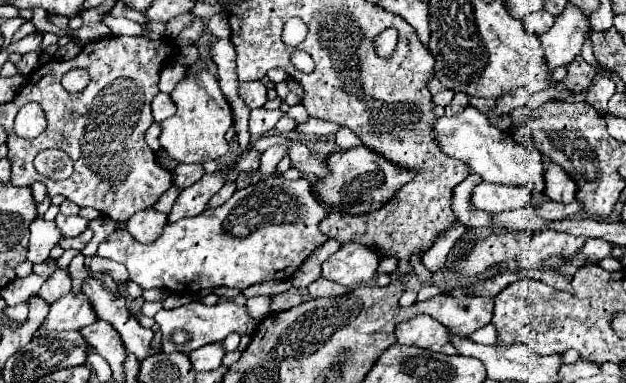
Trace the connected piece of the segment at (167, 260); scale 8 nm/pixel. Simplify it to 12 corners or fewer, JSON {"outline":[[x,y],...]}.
{"outline":[[270,176],[152,244],[98,256],[142,290],[288,280],[328,238],[306,178]]}

